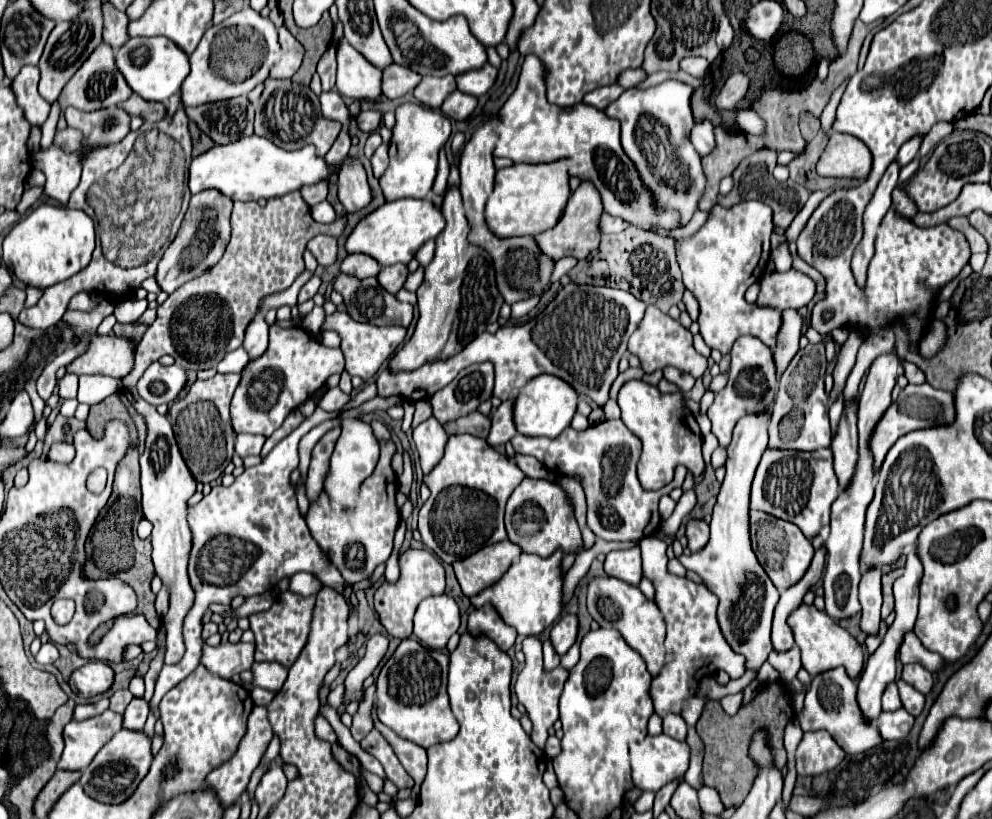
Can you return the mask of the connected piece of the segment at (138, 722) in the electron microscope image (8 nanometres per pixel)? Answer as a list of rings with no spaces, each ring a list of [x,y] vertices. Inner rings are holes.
[[[133,698],[123,714],[123,718],[125,718],[123,726],[133,728],[133,730],[141,730],[145,726],[147,714],[149,714],[149,702],[145,698]]]

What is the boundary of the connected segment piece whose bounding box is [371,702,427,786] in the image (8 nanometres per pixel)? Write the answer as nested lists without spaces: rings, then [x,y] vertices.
[[[375,702],[371,717],[374,721],[375,729],[391,744],[391,748],[393,748],[395,756],[399,758],[399,762],[403,764],[407,774],[415,780],[415,784],[419,786],[425,780],[425,772],[427,772],[427,752],[421,746],[417,746],[413,742],[407,742],[405,738],[399,738],[391,729],[382,724],[377,717]]]

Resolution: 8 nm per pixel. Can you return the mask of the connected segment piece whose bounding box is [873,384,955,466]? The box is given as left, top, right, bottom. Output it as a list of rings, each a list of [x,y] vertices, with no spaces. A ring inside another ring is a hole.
[[[929,384],[921,386],[905,386],[897,398],[895,404],[889,406],[885,416],[881,418],[881,424],[877,424],[877,432],[873,432],[873,454],[877,460],[877,466],[883,464],[885,454],[889,448],[897,442],[897,438],[915,432],[915,430],[925,430],[925,428],[935,428],[935,426],[951,426],[955,422],[955,400],[953,392],[937,390]]]

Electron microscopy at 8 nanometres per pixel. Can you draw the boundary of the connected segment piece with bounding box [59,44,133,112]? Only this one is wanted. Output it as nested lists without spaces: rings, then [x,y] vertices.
[[[99,44],[97,50],[85,60],[85,64],[75,72],[73,80],[69,80],[69,84],[65,86],[65,92],[61,92],[61,96],[59,96],[59,102],[61,102],[61,108],[75,106],[79,110],[91,112],[91,110],[121,104],[121,102],[129,100],[131,94],[133,94],[133,90],[129,88],[129,84],[125,82],[123,74],[119,72],[119,68],[115,64],[113,48],[109,48],[109,44]]]

